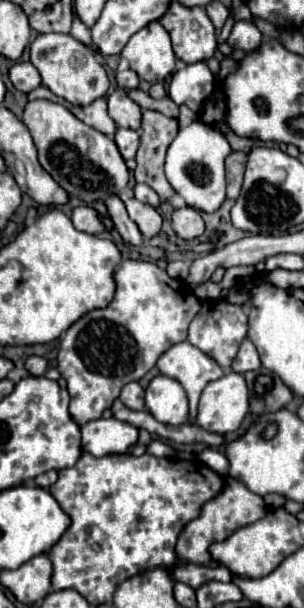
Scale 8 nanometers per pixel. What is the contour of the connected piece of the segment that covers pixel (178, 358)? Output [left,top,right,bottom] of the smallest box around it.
[156,342,224,424]

